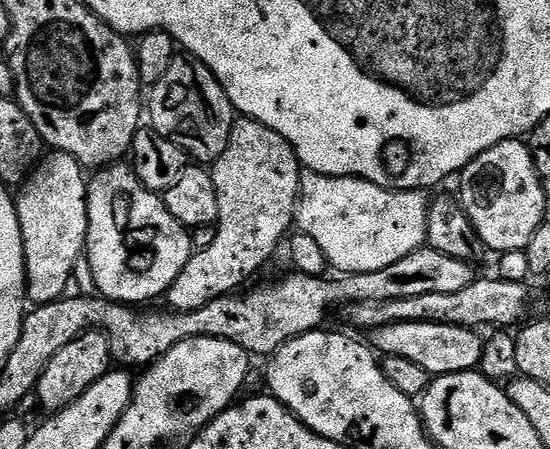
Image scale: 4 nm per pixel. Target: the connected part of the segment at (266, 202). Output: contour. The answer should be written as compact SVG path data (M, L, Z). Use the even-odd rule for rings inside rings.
M243 116L236 121L226 146L218 154L215 166L210 167L219 209L213 244L204 250L195 250L185 268L181 268L181 276L173 280L165 295L166 305L173 310L193 312L197 308L205 308L205 304L213 300L246 287L246 282L274 256L275 249L282 242L284 245L295 221L295 209L299 207L299 184L303 180L304 171L295 149L285 140L285 136L273 132L273 128L257 120Z

